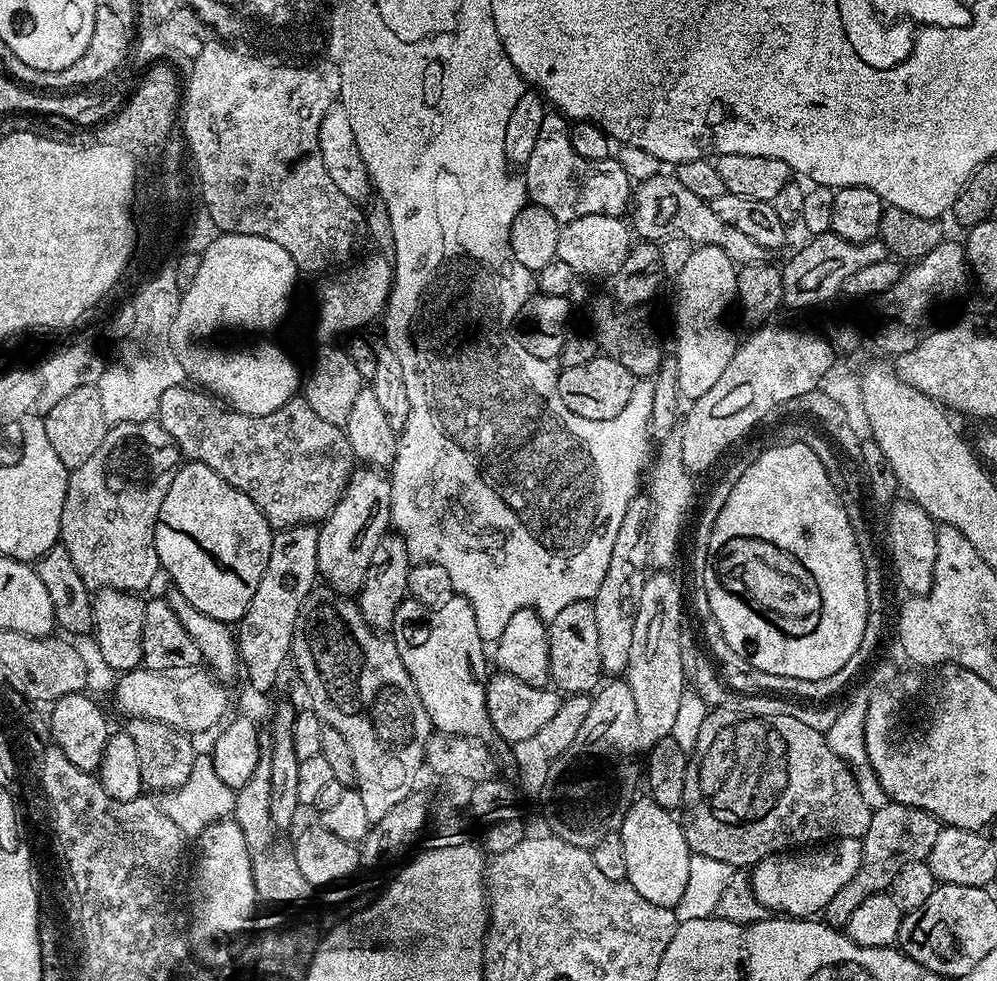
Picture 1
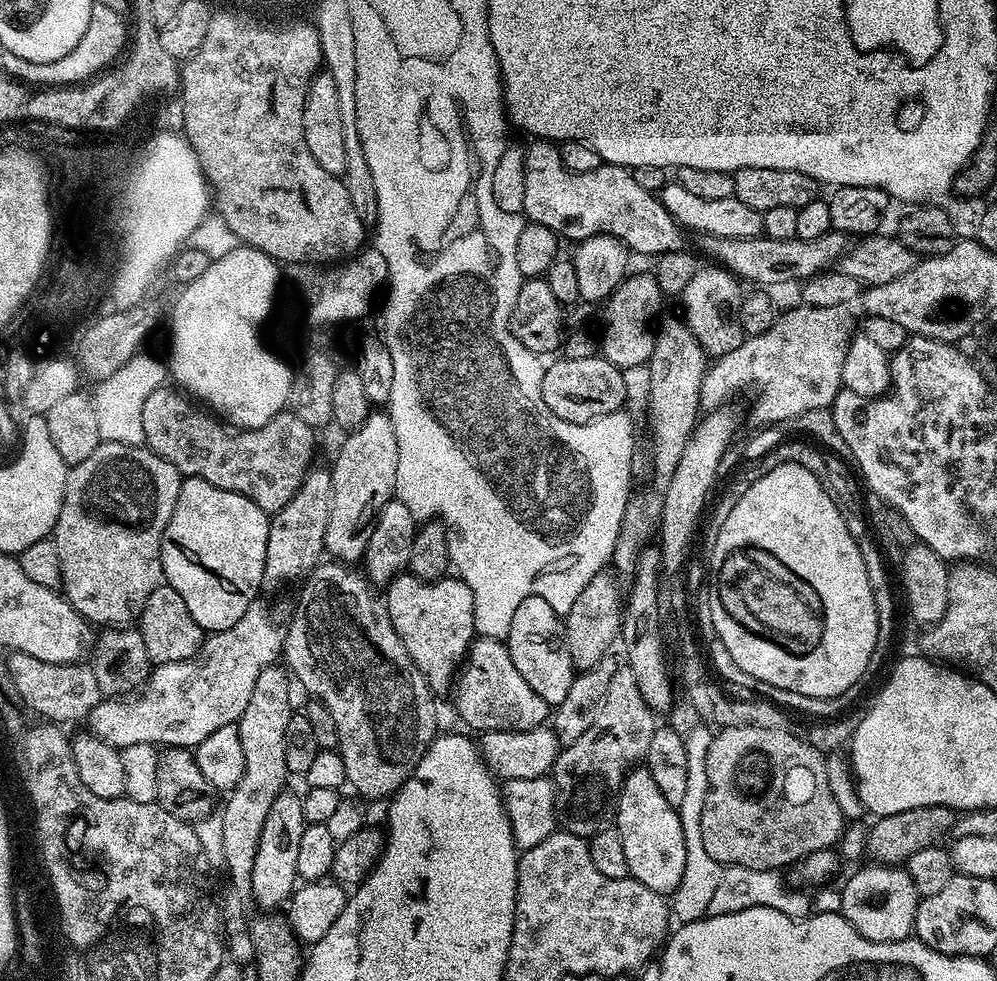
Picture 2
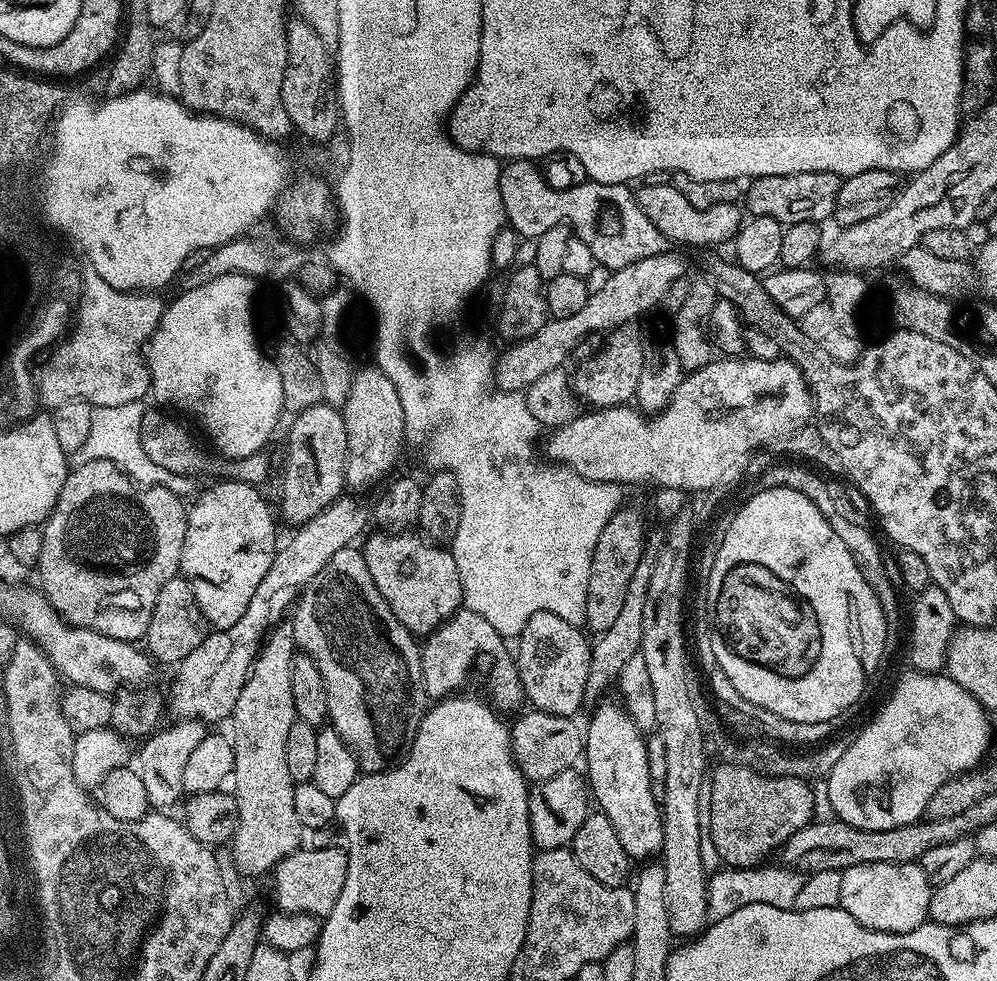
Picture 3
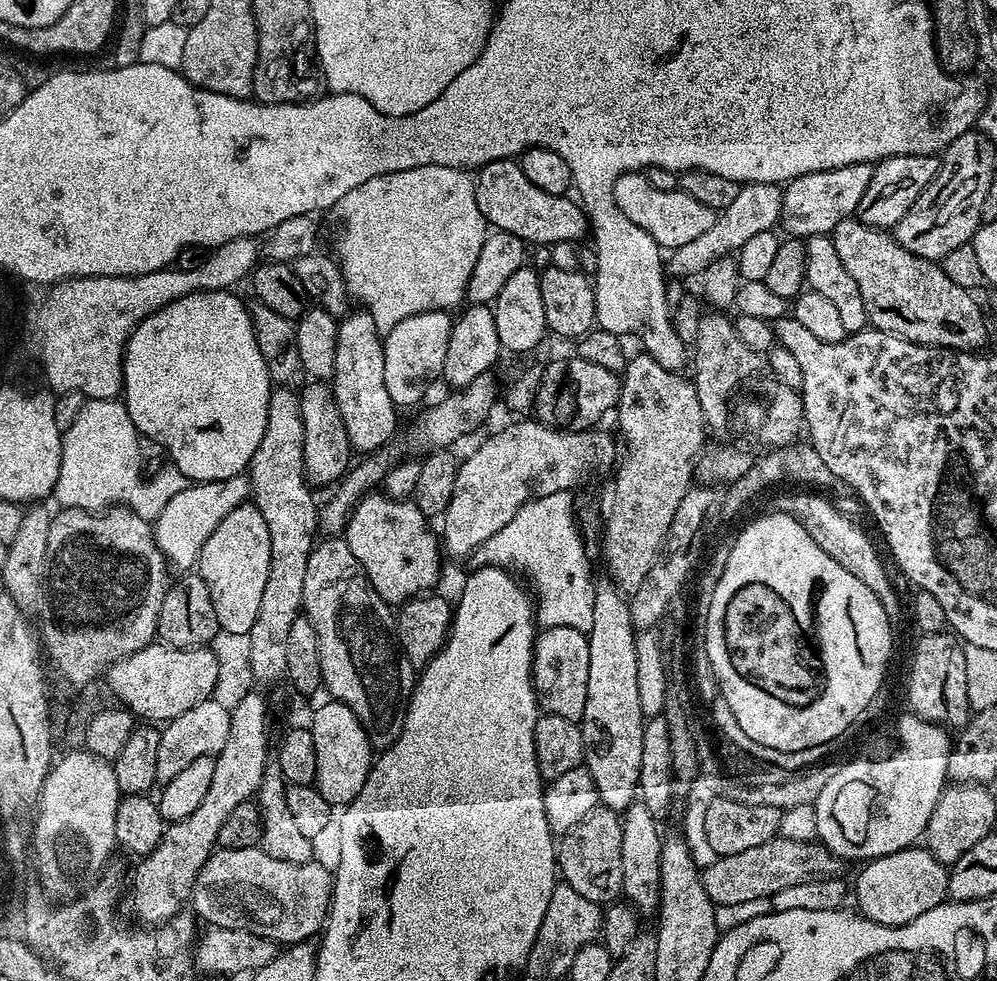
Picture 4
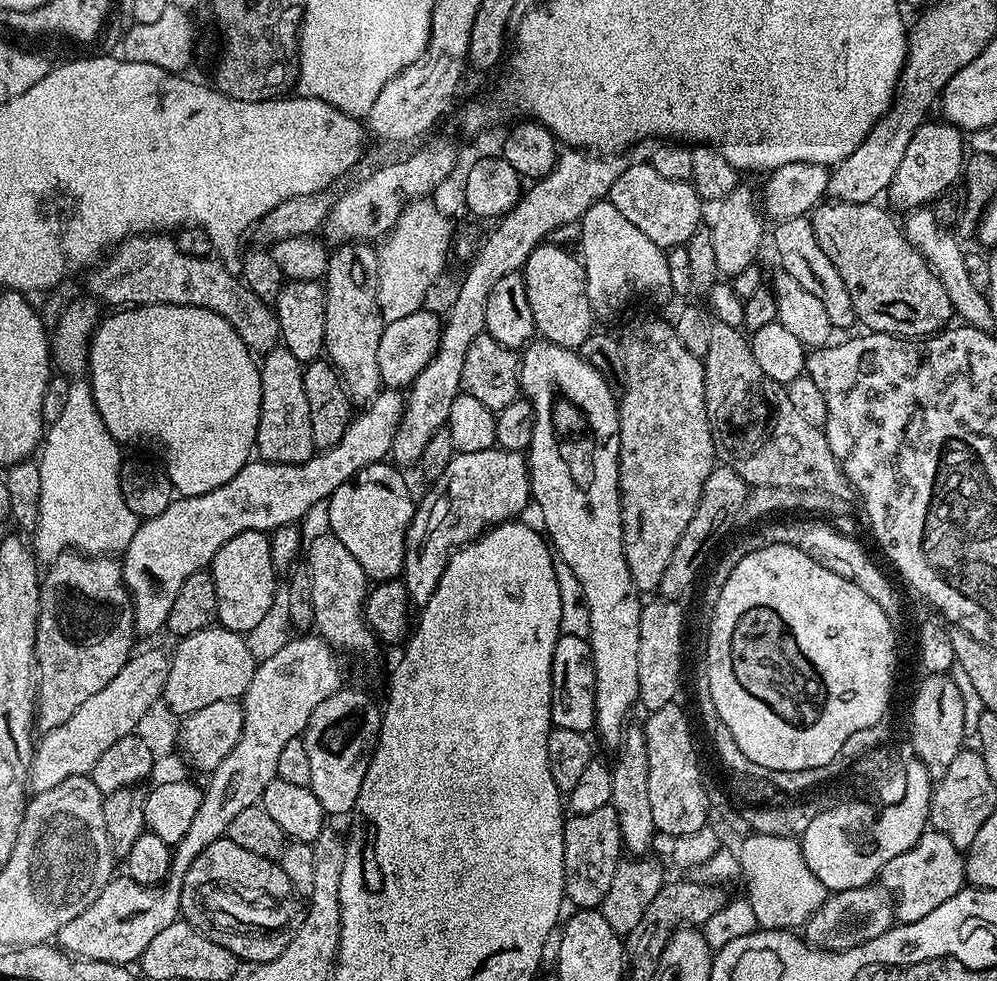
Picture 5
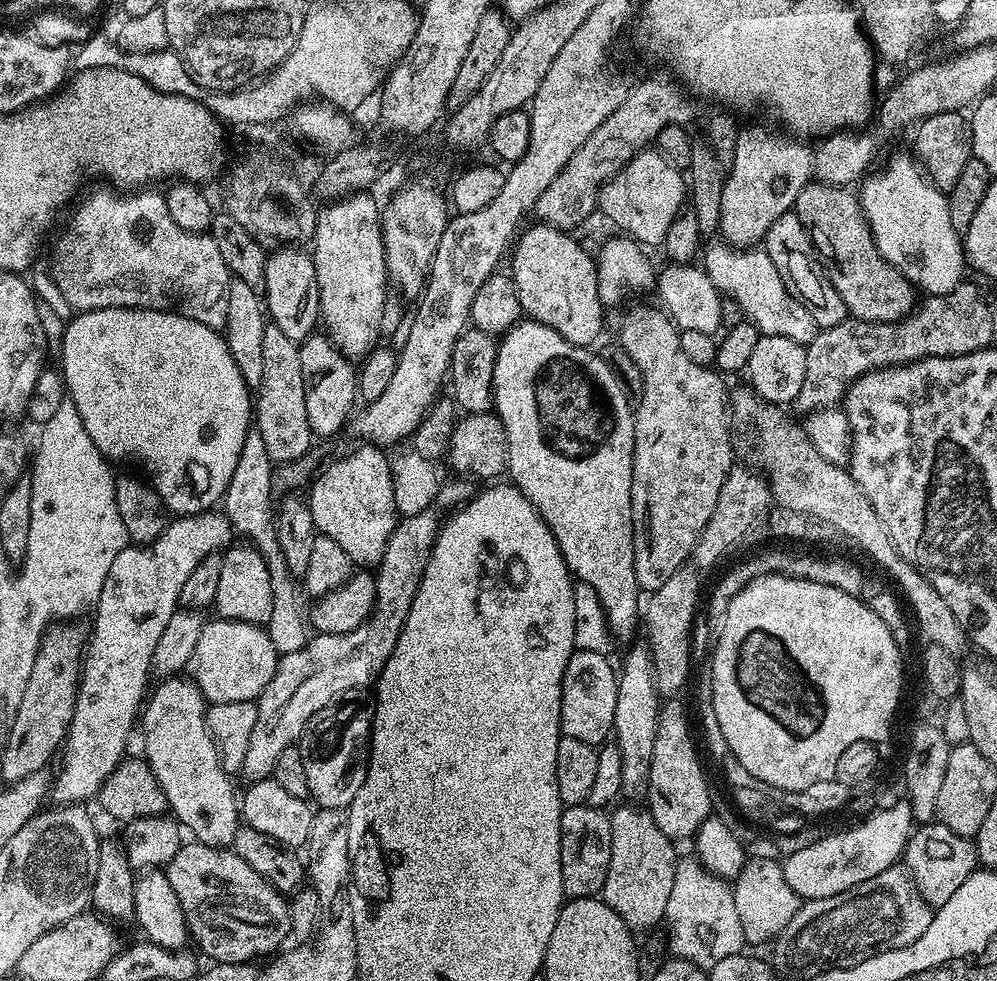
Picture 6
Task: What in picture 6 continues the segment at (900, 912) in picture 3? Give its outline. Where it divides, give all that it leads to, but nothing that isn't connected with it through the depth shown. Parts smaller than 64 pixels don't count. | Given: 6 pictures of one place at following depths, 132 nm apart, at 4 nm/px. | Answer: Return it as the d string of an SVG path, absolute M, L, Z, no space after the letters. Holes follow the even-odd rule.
M929 822L919 825L908 837L908 845L904 847L902 857L903 867L916 889L920 891L921 898L927 902L929 908L935 910L940 908L977 871L978 861L976 859L976 845L969 837L954 834L945 824Z

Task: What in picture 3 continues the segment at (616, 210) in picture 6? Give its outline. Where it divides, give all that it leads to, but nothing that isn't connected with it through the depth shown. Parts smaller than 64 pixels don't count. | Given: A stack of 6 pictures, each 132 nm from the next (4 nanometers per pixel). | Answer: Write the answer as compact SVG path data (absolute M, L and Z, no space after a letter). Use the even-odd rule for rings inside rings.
M641 183L635 193L638 206L642 206L642 214L646 214L646 218L650 218L650 222L654 222L654 226L658 226L658 230L662 230L662 234L673 245L689 244L692 248L708 248L711 244L728 244L735 240L746 221L739 203L698 210L698 206L692 205L684 195L678 194L672 183L664 186L648 186Z

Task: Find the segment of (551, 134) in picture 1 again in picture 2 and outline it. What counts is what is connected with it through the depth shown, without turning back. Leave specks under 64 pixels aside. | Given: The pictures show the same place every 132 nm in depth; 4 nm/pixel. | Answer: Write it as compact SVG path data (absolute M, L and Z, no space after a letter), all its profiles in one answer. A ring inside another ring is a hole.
M533 139L525 151L525 206L523 215L533 224L541 224L561 237L569 236L572 242L586 240L594 235L608 233L620 239L629 253L657 258L664 252L678 251L685 247L684 236L676 219L660 205L653 193L647 192L634 182L631 171L619 164L601 163L598 170L587 174L574 174L562 166L560 149L547 140Z

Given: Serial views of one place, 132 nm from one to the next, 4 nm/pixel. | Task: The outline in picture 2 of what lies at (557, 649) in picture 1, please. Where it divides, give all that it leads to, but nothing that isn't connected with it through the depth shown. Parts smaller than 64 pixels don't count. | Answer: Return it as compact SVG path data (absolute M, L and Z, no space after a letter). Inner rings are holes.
M611 571L599 572L590 586L578 594L574 606L570 606L568 615L563 617L564 639L568 641L572 665L577 670L598 666L598 662L602 662L602 658L613 651L612 643L620 628L622 632L622 592L620 596L616 583L617 577Z

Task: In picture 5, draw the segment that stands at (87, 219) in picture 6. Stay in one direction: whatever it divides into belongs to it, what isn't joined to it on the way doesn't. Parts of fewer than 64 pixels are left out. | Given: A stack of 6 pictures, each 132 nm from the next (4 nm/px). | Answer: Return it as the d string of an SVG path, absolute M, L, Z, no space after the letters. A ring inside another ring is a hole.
M145 234L123 240L87 276L88 288L93 292L89 293L105 305L185 304L209 308L222 314L222 318L238 330L242 342L253 354L270 352L281 343L280 323L269 301L258 298L258 294L249 290L237 277L228 274L220 260L182 254L171 235Z

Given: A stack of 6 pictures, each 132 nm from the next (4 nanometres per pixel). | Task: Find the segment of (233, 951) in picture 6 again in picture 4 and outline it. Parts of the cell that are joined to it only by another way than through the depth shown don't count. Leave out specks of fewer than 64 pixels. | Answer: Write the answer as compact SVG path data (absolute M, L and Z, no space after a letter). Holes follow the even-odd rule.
M217 847L212 855L208 857L208 861L202 866L202 870L198 874L198 878L192 883L192 895L190 897L190 906L196 912L195 915L206 920L207 925L215 925L217 928L241 928L244 931L252 932L255 935L265 936L265 938L273 940L280 946L291 946L293 944L302 944L311 941L323 929L327 918L328 910L332 906L332 886L334 883L333 873L324 864L319 864L319 859L313 858L307 860L304 864L295 864L294 862L282 862L278 858L270 858L270 854L264 852L263 847L254 848L221 848Z

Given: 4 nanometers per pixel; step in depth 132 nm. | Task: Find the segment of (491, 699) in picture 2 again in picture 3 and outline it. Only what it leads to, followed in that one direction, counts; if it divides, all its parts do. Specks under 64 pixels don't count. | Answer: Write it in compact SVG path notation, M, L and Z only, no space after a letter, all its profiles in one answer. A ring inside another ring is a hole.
M463 606L460 607L448 620L444 620L436 629L423 637L420 644L422 686L426 690L429 701L443 700L453 694L459 693L463 689L460 687L464 684L464 672L474 671L476 663L481 660L485 668L484 684L488 687L489 694L493 696L491 699L494 701L495 707L501 713L512 711L512 713L515 713L525 703L524 687L520 681L520 672L516 668L513 653L510 651L509 645L507 648L504 644L507 644L505 637L500 636L498 630L494 630L494 626L490 626L490 622L486 622L486 618L482 618L482 614L474 614L474 610Z

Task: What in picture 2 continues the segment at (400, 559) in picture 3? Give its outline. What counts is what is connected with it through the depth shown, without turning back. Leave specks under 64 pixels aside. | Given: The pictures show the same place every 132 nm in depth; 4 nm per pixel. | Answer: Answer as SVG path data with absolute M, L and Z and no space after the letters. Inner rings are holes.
M401 574L393 578L386 586L386 603L390 622L394 622L394 630L402 638L410 658L418 666L418 670L432 687L433 693L440 694L453 687L458 676L458 669L463 665L472 641L477 639L476 616L474 615L474 594L470 586L459 578L445 578L442 580L420 580L411 574Z

